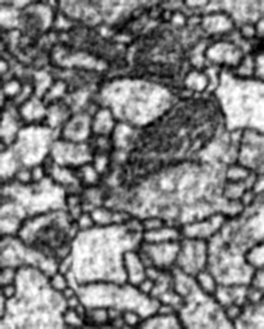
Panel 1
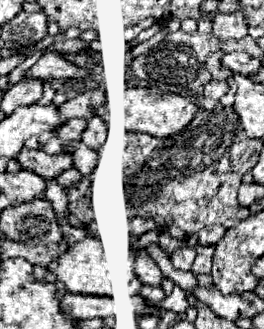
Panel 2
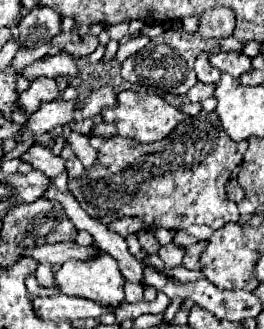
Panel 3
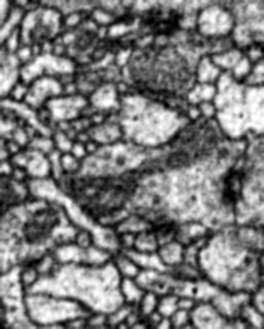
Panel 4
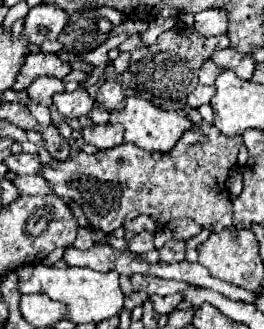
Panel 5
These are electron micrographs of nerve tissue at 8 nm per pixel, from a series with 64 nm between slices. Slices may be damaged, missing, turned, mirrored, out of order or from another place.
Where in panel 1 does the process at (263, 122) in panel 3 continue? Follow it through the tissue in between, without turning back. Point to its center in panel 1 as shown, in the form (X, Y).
(247, 104)

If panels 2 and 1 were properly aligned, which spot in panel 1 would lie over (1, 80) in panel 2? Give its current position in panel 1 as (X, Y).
(18, 88)

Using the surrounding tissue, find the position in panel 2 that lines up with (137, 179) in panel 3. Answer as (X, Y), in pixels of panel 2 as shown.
(154, 178)

